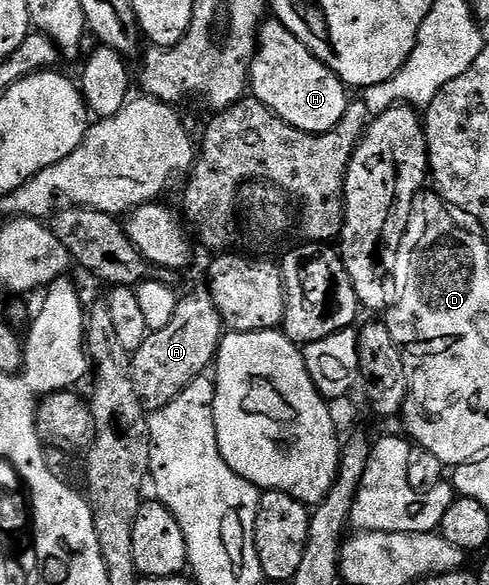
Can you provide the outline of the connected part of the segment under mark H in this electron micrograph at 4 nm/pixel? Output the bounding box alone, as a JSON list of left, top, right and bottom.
[249,20,350,134]

